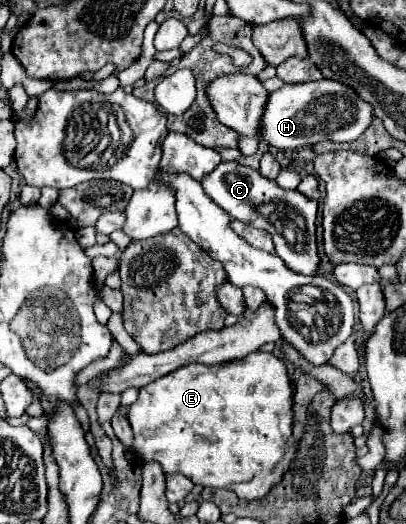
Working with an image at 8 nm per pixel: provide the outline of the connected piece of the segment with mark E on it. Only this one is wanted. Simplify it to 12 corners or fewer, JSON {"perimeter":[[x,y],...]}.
{"perimeter":[[263,351],[185,365],[129,409],[137,459],[263,499],[299,445]]}

